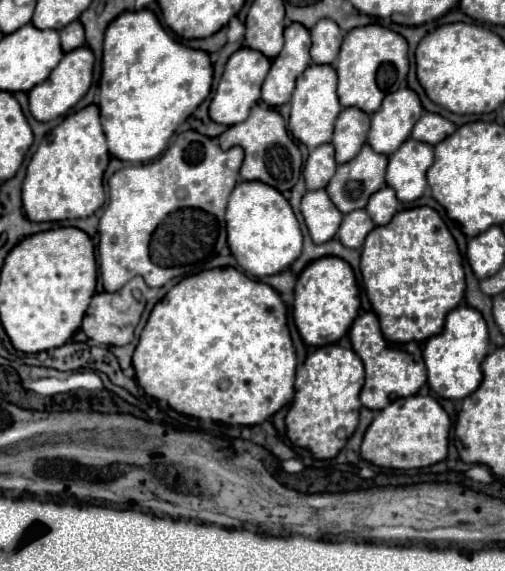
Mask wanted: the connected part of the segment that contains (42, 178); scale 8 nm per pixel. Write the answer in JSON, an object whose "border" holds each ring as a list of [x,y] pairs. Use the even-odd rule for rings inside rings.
{"border":[[[100,80],[94,102],[68,115],[56,129],[52,129],[30,159],[22,185],[24,213],[30,221],[44,223],[90,217],[104,205],[104,171],[112,158],[119,159],[106,147],[102,117],[98,113],[98,95]]]}

